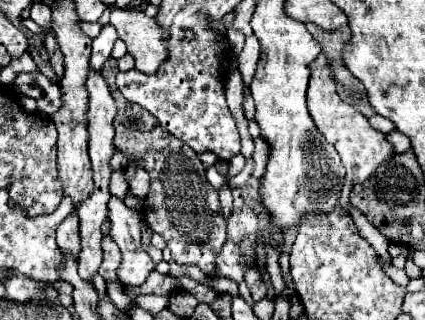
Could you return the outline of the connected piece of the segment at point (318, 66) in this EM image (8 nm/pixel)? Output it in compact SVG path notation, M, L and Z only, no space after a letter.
M319 55L315 61L309 63L309 69L311 69L311 79L309 79L309 89L307 89L307 107L309 107L309 113L311 113L317 129L327 139L327 143L331 143L337 149L337 153L347 169L345 187L343 187L341 199L339 199L339 207L347 209L351 187L355 183L367 181L377 171L377 167L383 165L393 155L393 147L385 139L385 135L379 133L377 129L373 129L369 125L369 121L355 107L351 107L339 99L335 81L331 79L331 69L329 69L327 57Z

